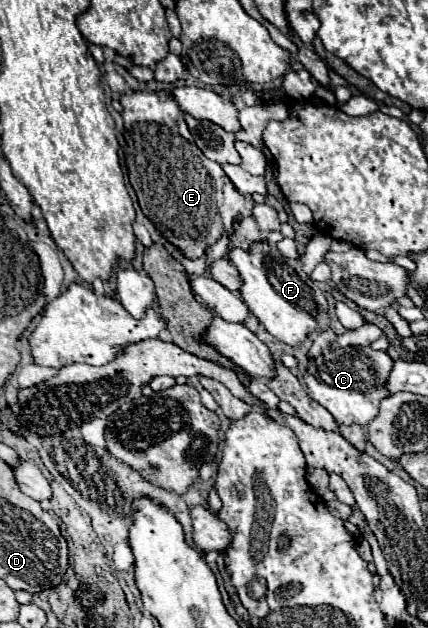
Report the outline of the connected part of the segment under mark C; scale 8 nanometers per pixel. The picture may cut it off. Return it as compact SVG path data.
M370 346L338 348L326 356L326 360L312 360L302 378L304 390L310 400L324 406L340 426L360 424L366 426L378 414L378 404L388 396L386 380L392 370L392 358L386 352L372 350Z

